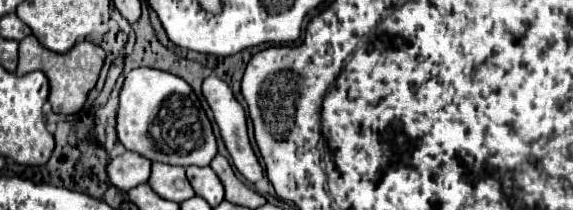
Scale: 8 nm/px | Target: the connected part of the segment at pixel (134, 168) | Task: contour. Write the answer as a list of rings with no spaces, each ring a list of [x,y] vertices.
[[[124,152],[122,156],[116,156],[108,162],[106,174],[118,190],[126,192],[150,178],[150,164],[150,160],[136,152]]]

